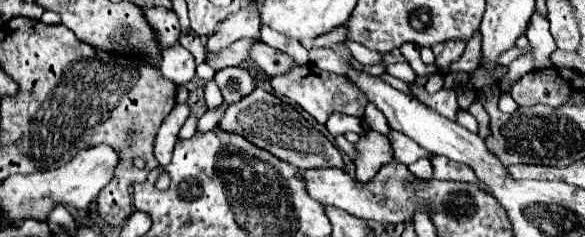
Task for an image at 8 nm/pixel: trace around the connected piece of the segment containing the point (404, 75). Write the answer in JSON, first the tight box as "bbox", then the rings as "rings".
{"bbox":[386,61,416,83],"rings":[[[398,61],[398,63],[390,63],[390,65],[386,65],[386,73],[394,75],[394,77],[406,81],[406,83],[410,83],[410,81],[416,79],[416,73],[410,69],[410,65],[408,65],[406,61]]]}

